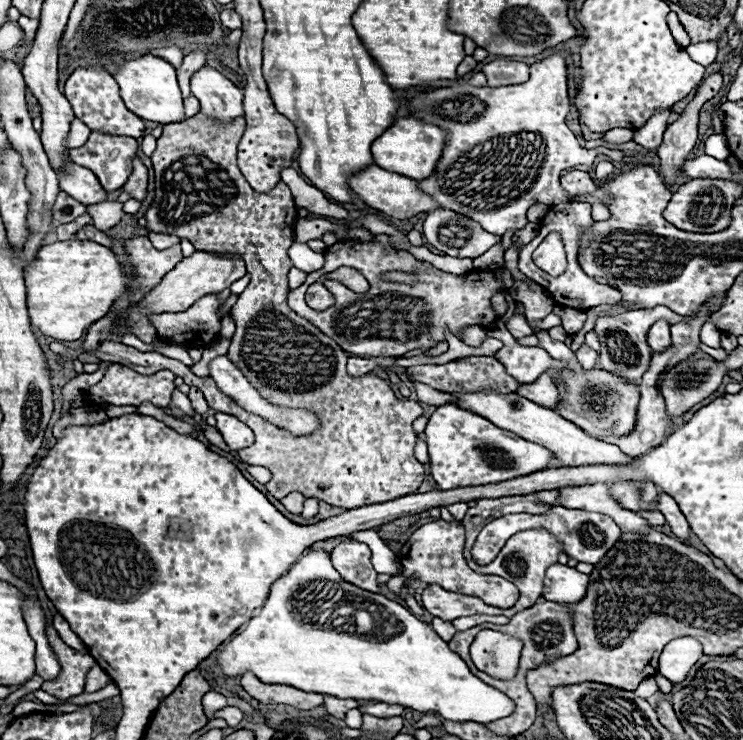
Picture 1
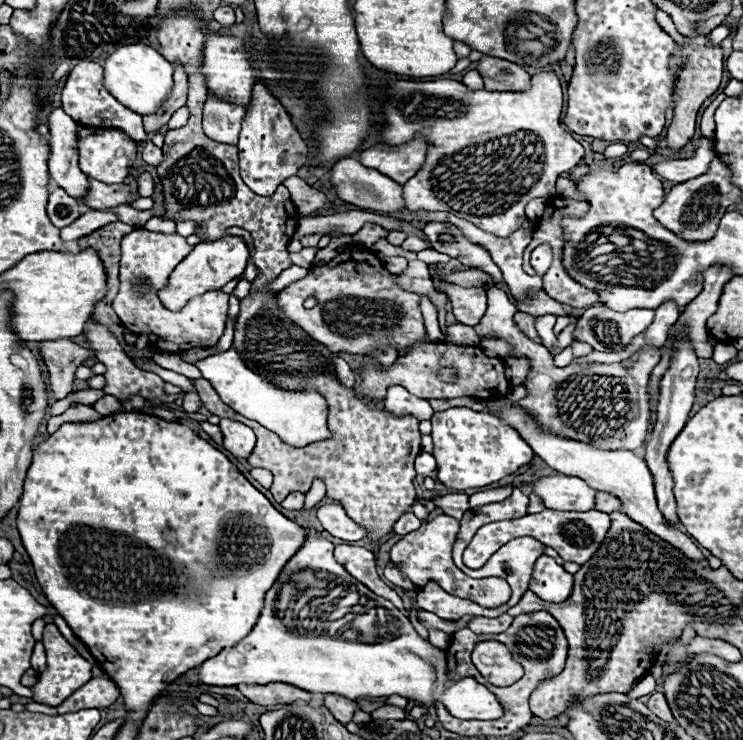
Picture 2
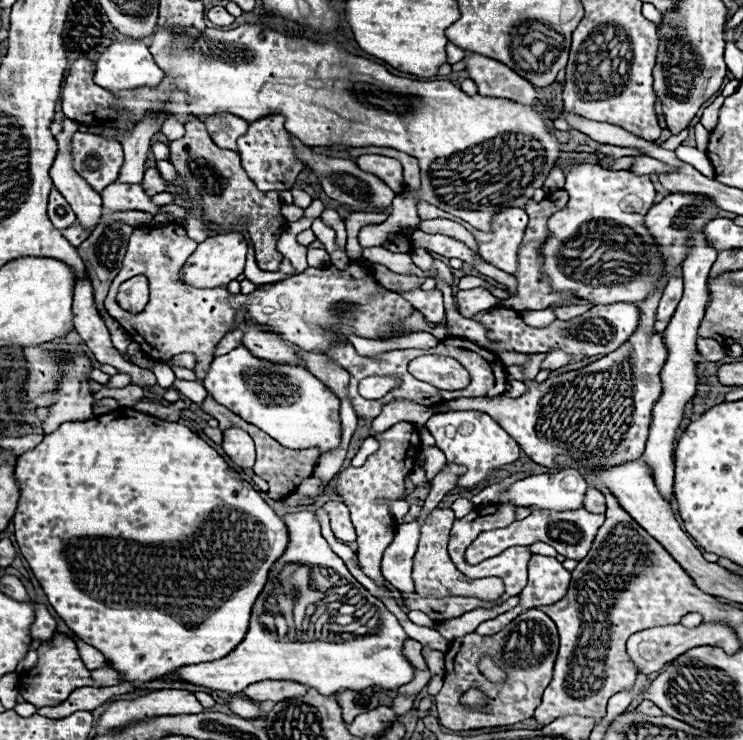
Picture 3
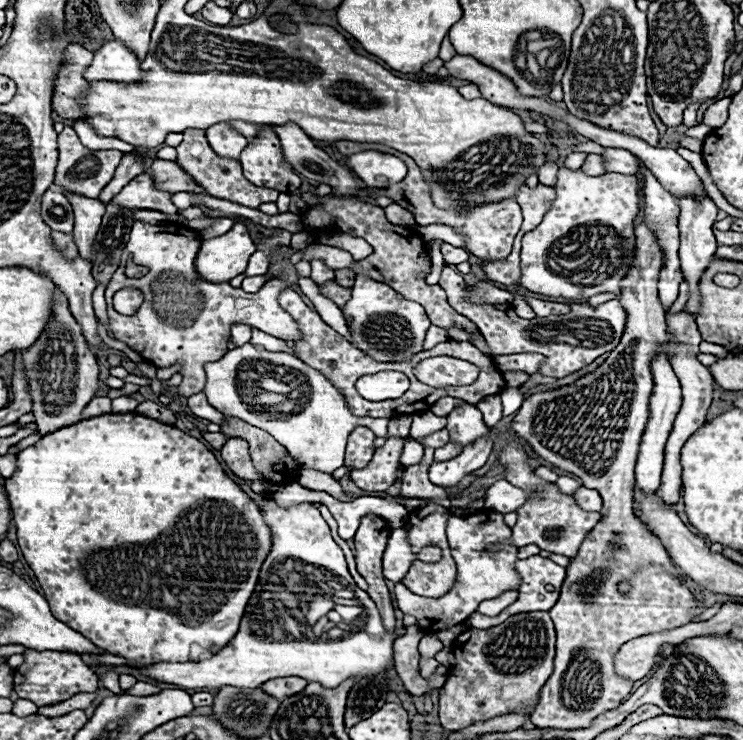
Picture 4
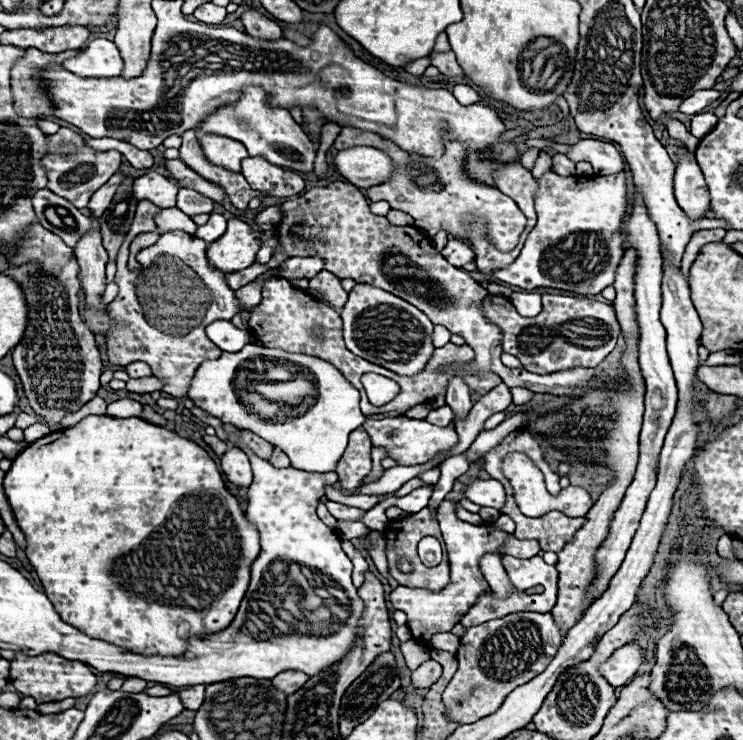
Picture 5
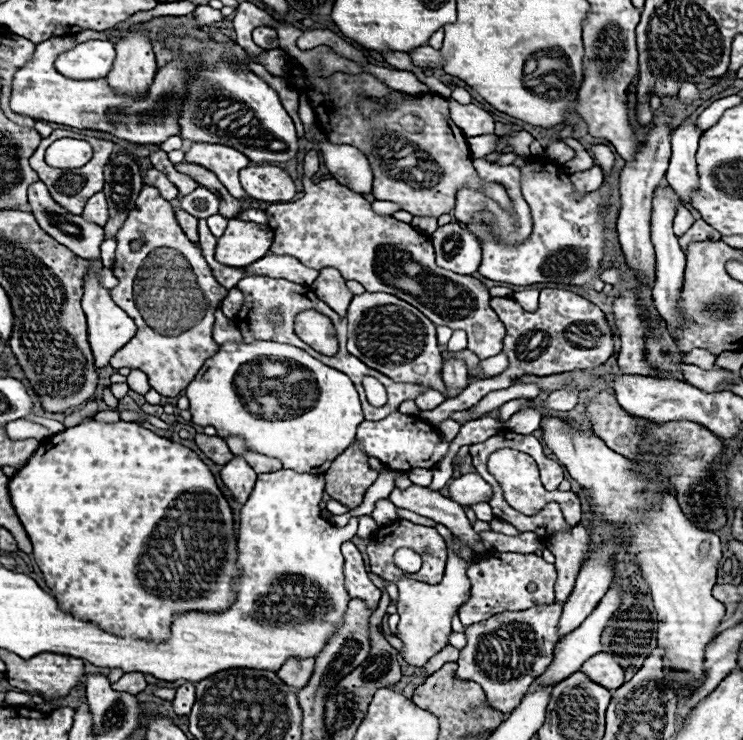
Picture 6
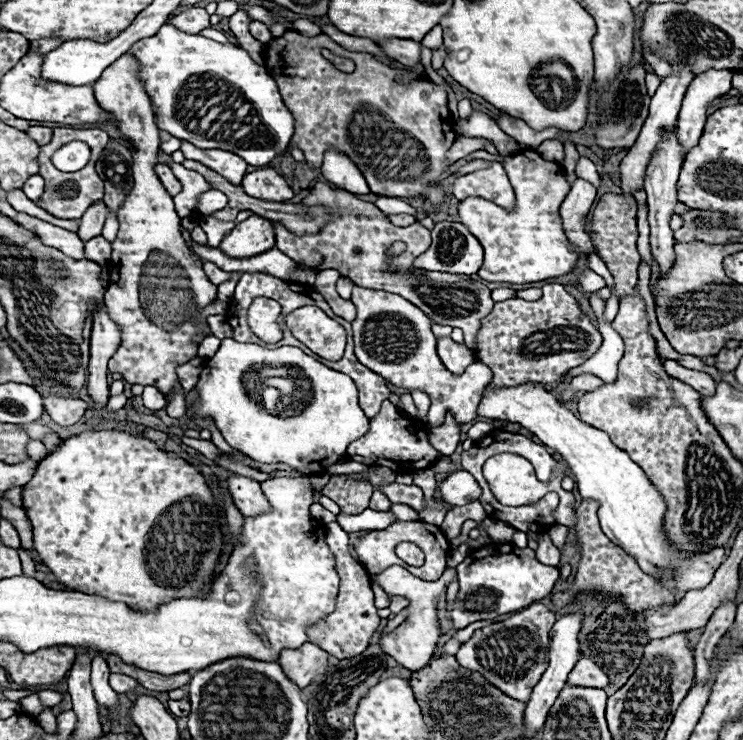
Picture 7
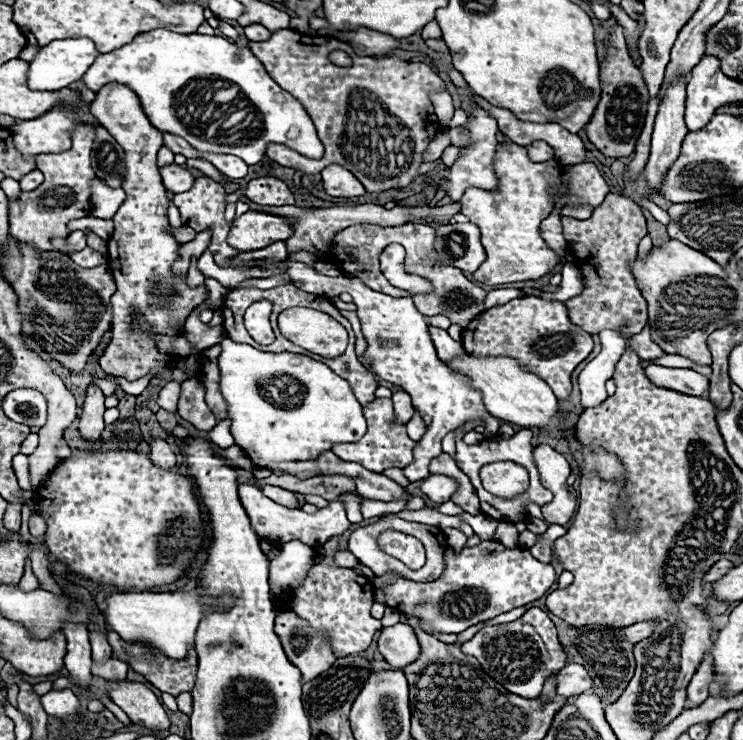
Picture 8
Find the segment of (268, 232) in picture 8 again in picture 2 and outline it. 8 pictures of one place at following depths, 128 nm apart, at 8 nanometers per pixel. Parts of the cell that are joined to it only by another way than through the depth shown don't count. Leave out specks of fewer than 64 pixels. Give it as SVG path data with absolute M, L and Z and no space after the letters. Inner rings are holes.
M226 236L214 242L200 242L192 248L192 252L174 268L174 272L168 278L166 288L158 292L162 304L170 310L182 310L186 302L190 302L196 296L202 296L210 290L220 290L230 280L242 276L244 268L248 264L248 248L242 238L238 236Z

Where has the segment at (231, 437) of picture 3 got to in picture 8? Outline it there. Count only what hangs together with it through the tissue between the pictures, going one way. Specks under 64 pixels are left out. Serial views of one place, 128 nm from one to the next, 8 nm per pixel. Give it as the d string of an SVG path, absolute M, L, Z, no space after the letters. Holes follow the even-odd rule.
M240 484L238 494L240 494L240 502L252 522L252 528L260 536L270 538L272 542L288 542L290 538L298 538L298 540L314 546L314 544L324 544L330 536L342 534L350 528L342 502L330 502L328 508L322 508L316 514L306 514L304 510L286 510L284 506L278 506L276 502L266 498L260 488L256 488L252 484Z

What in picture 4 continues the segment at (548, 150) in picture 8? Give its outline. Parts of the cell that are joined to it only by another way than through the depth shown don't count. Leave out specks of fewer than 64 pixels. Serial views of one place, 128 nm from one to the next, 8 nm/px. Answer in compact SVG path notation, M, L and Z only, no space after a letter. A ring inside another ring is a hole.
M606 148L606 152L602 156L606 160L608 172L618 172L618 174L638 174L640 172L642 162L628 150Z

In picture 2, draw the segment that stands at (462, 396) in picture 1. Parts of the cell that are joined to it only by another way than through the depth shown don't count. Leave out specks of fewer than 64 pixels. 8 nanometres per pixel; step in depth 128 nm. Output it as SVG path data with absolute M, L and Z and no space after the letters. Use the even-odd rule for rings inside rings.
M498 402L498 412L504 424L512 426L514 430L520 432L520 436L530 442L532 450L536 452L536 456L540 456L550 468L558 470L560 474L566 476L578 476L586 482L590 482L590 486L598 488L600 492L610 492L610 494L618 494L618 498L622 498L624 504L624 512L638 524L642 524L644 528L648 528L650 532L658 534L662 540L670 542L674 548L682 550L688 558L694 560L702 560L702 552L696 548L696 544L682 534L680 530L672 528L660 514L658 506L656 506L656 496L654 496L654 482L652 482L652 474L646 466L646 462L638 456L634 456L632 450L602 450L596 448L592 444L580 442L580 440L572 440L572 438L564 438L552 432L546 432L532 414L528 414L524 408L520 406L512 406L506 402Z

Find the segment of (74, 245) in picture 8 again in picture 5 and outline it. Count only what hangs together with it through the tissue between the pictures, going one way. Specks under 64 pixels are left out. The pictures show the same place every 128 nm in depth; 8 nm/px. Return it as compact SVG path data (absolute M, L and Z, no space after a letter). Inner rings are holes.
M116 172L114 178L110 178L110 182L106 182L100 190L94 192L94 196L92 196L90 204L88 204L88 210L90 210L94 216L102 216L102 212L104 212L104 210L108 208L108 204L112 202L112 198L114 198L114 194L116 194L116 190L118 190L118 186L120 186L120 182L122 182L124 178L126 178L124 172Z

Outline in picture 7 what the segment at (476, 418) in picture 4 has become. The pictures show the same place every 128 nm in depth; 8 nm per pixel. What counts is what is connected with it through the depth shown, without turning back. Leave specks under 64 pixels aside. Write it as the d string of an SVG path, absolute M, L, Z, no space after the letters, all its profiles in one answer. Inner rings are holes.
M438 338L438 356L452 374L462 374L476 358L464 344L456 344L452 338Z

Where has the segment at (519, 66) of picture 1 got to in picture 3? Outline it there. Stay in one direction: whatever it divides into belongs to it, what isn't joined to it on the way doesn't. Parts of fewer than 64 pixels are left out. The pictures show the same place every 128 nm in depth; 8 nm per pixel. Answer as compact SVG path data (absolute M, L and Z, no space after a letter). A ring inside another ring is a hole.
M470 54L464 60L466 60L466 70L470 72L470 78L476 82L478 92L482 96L510 98L514 102L538 100L538 92L534 90L534 86L506 64L490 60L480 54Z

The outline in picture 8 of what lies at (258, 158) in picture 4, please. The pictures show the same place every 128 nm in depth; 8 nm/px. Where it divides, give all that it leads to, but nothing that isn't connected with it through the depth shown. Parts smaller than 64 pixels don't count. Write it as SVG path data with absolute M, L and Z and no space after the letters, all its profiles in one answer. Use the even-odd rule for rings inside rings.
M256 178L250 180L244 192L246 198L250 198L252 202L260 204L260 206L284 206L284 204L294 204L294 194L290 192L290 188L278 180L278 178Z

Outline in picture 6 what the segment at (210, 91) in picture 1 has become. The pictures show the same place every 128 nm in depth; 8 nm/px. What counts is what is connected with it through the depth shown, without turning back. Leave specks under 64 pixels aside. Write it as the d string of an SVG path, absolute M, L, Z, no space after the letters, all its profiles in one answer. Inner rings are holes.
M194 142L186 152L186 162L200 164L212 170L220 182L228 188L234 198L248 198L242 190L238 172L250 164L250 160L232 146L224 144L210 144L210 142Z

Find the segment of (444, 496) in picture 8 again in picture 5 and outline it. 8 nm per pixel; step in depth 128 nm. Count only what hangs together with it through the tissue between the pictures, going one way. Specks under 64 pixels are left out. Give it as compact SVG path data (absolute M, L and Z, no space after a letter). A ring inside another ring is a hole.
M470 480L466 498L470 498L478 506L502 510L506 504L506 490L498 480Z

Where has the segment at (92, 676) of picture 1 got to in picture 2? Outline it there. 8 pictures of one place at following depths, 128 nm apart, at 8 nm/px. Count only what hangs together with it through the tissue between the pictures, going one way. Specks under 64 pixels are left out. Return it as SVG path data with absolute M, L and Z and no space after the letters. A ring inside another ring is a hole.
M98 676L98 678L92 678L90 682L86 682L80 690L76 690L60 706L30 702L30 704L26 704L26 710L56 716L56 714L66 714L66 712L78 712L84 708L104 708L104 706L110 706L118 696L120 696L120 690L114 686L114 682L110 678Z

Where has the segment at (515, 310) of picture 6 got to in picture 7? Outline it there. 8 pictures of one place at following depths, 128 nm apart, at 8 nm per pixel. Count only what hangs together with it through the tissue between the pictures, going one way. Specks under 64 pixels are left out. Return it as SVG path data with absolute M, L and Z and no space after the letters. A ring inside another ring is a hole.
M546 284L542 288L542 298L536 302L524 302L520 298L496 302L494 310L486 316L482 330L478 332L476 358L480 362L488 362L488 366L494 370L494 380L482 394L506 384L556 382L564 372L594 356L600 346L602 336L598 328L582 312L580 302L560 284Z

